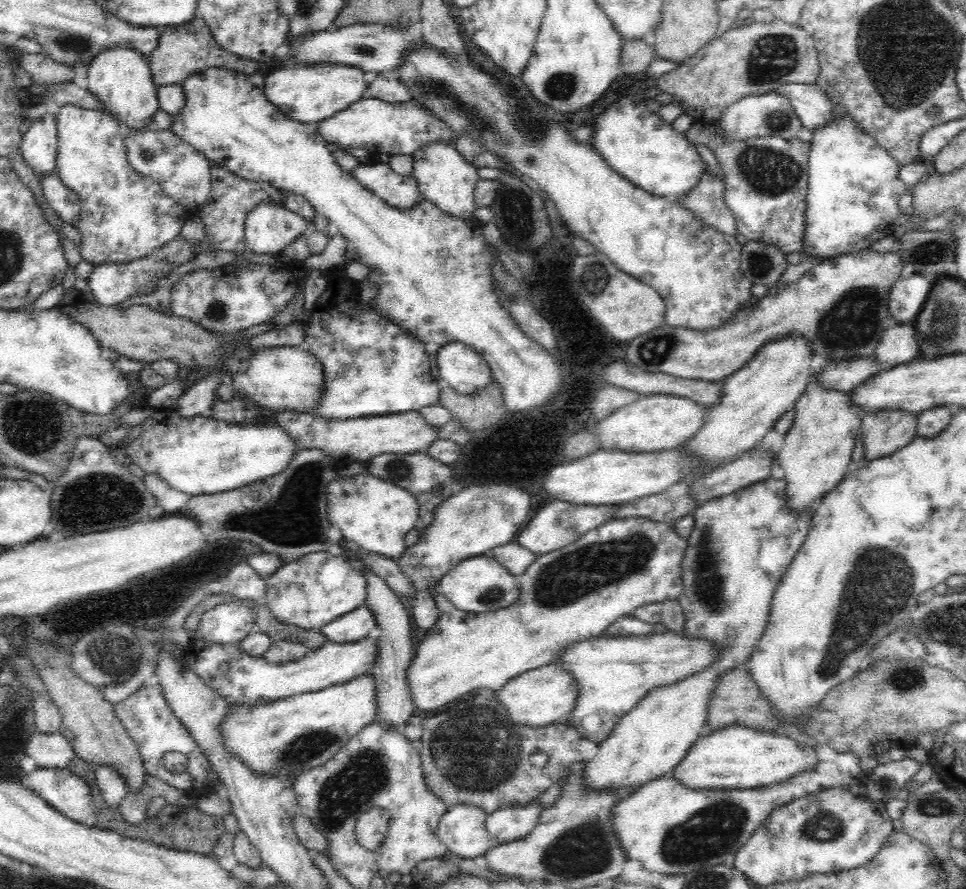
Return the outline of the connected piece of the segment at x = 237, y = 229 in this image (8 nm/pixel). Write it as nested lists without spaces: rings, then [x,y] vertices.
[[[212,167],[211,192],[208,200],[199,206],[196,213],[202,219],[204,226],[206,244],[209,250],[220,250],[222,252],[232,252],[236,255],[243,255],[245,251],[245,222],[252,211],[262,203],[280,205],[285,207],[283,201],[283,191],[280,191],[268,183],[247,181],[238,176],[221,169]]]

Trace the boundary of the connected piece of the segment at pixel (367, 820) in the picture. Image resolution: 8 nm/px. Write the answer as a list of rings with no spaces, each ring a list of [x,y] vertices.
[[[380,807],[363,812],[355,824],[358,843],[372,852],[380,851],[383,839],[387,837],[390,819],[388,813]]]

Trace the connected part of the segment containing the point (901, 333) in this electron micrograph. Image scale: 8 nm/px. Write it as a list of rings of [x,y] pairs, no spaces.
[[[893,324],[882,333],[875,349],[875,360],[881,370],[888,370],[912,360],[920,350],[915,326]]]

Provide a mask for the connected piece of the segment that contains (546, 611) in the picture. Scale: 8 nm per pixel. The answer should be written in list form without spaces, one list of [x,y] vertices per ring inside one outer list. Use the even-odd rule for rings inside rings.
[[[646,517],[614,518],[586,533],[579,541],[537,557],[524,574],[515,577],[518,598],[510,606],[490,612],[466,612],[458,610],[445,596],[436,593],[439,617],[434,626],[426,630],[425,638],[414,646],[414,656],[406,674],[413,706],[428,716],[430,710],[438,710],[466,694],[471,696],[482,689],[500,690],[508,680],[550,664],[558,648],[602,635],[606,626],[632,614],[636,608],[677,600],[682,590],[680,560],[684,548],[686,539],[678,537],[669,524]]]

